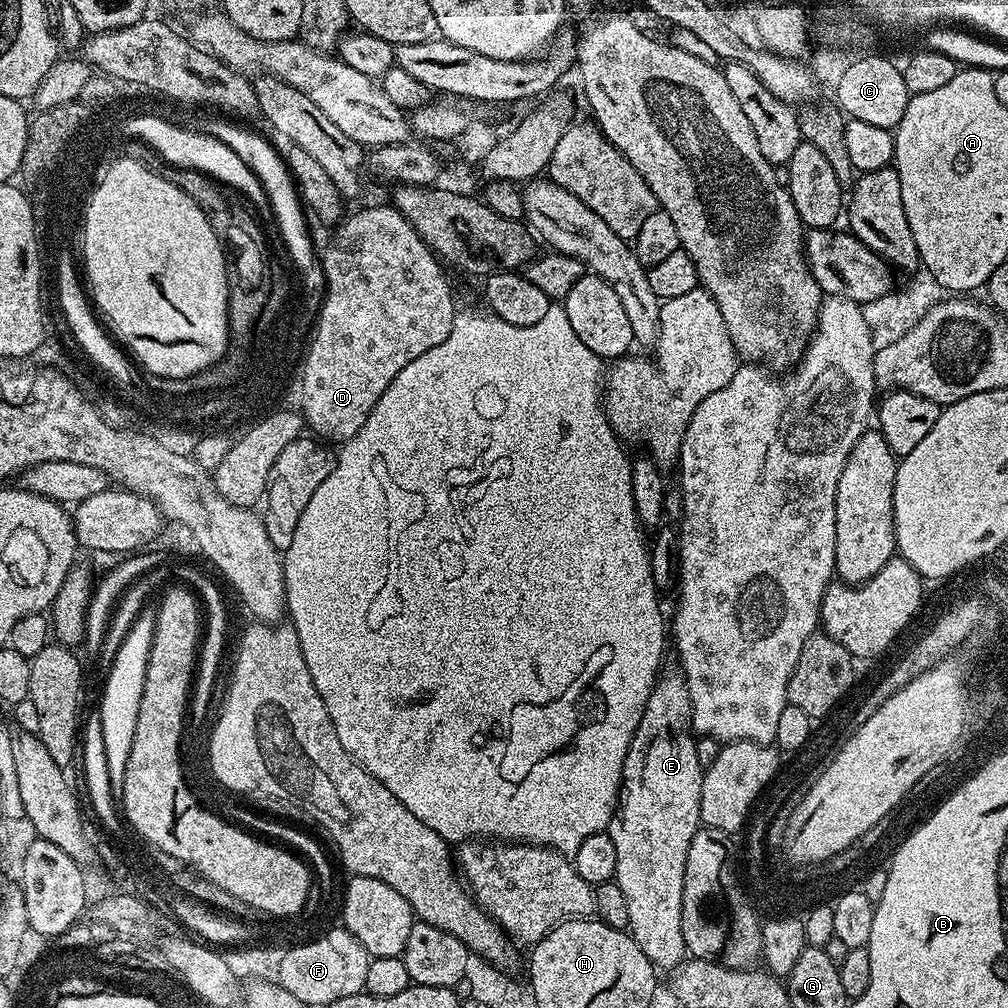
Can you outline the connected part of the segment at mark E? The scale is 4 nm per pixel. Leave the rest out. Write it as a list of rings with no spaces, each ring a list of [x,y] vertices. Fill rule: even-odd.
[[[679,670],[667,672],[657,679],[650,702],[646,702],[642,722],[638,722],[638,730],[630,742],[616,811],[612,813],[612,821],[608,823],[606,831],[618,854],[615,881],[626,898],[630,913],[627,931],[653,966],[660,970],[675,970],[686,959],[682,938],[682,886],[686,874],[686,853],[690,850],[690,842],[694,842],[694,834],[702,827],[700,803],[705,769],[698,762],[697,737],[690,727],[692,703],[684,674]]]

